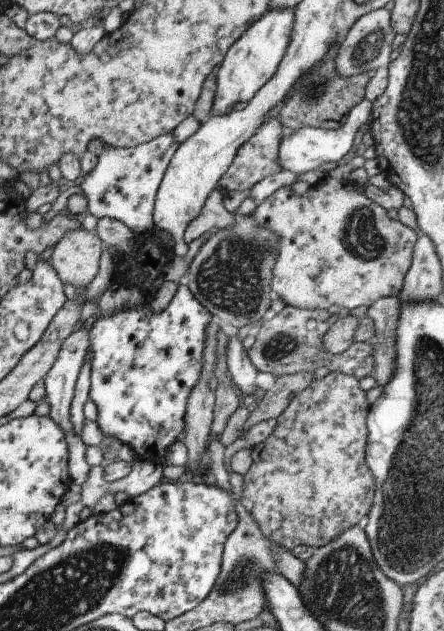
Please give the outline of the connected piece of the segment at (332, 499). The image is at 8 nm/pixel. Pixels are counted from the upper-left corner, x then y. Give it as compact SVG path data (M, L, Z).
M336 371L329 373L320 380L313 380L310 386L297 394L289 402L289 405L283 410L283 413L277 418L277 426L274 432L263 443L254 445L251 449L253 463L250 470L244 475L245 486L238 491L238 502L244 505L257 520L261 531L275 544L282 546L284 549L292 551L298 544L300 546L322 547L332 542L337 536L340 536L346 529L354 525L360 526L365 522L367 514L373 505L375 495L375 478L371 473L370 467L366 462L366 445L368 442L367 416L371 409L371 404L366 399L366 391L360 387L360 380L354 375L347 375L343 372Z

